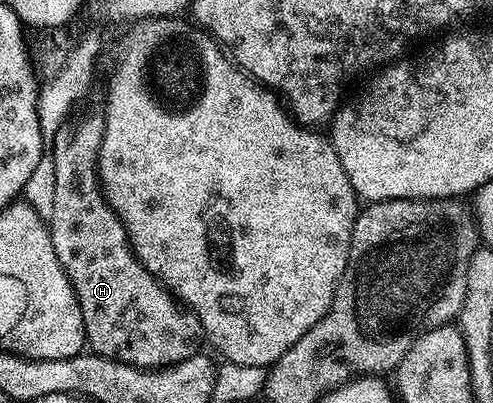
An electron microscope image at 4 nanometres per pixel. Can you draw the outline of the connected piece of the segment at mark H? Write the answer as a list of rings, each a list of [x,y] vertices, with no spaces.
[[[100,114],[85,115],[77,124],[72,124],[73,132],[69,135],[65,147],[61,148],[56,154],[52,154],[53,164],[55,165],[55,205],[51,209],[51,213],[47,217],[49,224],[49,232],[51,233],[51,245],[55,245],[55,257],[59,257],[59,265],[63,265],[63,269],[67,273],[67,277],[73,286],[75,297],[79,301],[79,309],[83,313],[83,325],[85,326],[86,344],[96,354],[107,357],[108,359],[117,359],[121,363],[126,363],[132,367],[147,367],[150,369],[160,369],[170,367],[179,361],[187,361],[187,357],[198,354],[202,350],[203,332],[201,330],[201,322],[195,312],[189,310],[188,307],[182,305],[178,300],[174,299],[173,294],[166,289],[154,275],[147,273],[147,269],[137,259],[137,255],[133,252],[133,248],[129,246],[129,235],[125,232],[125,226],[121,224],[121,218],[114,213],[108,201],[105,200],[105,192],[101,189],[101,178],[97,175],[97,154],[101,148],[101,142],[105,136],[105,120]]]

